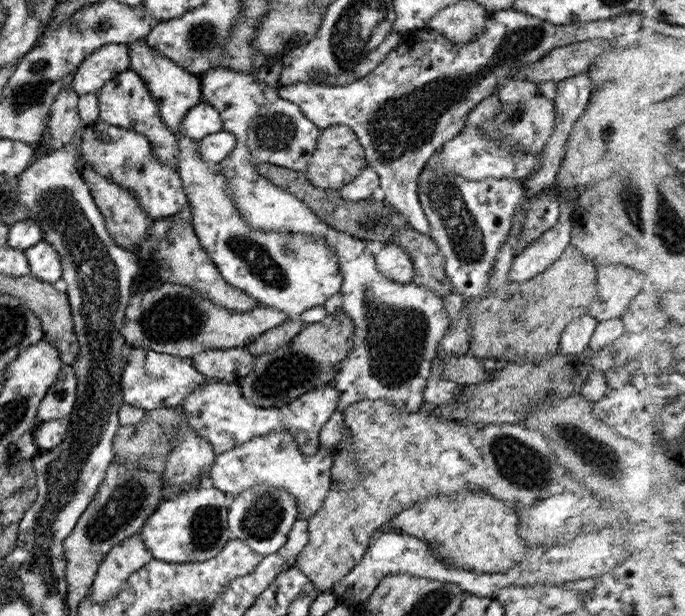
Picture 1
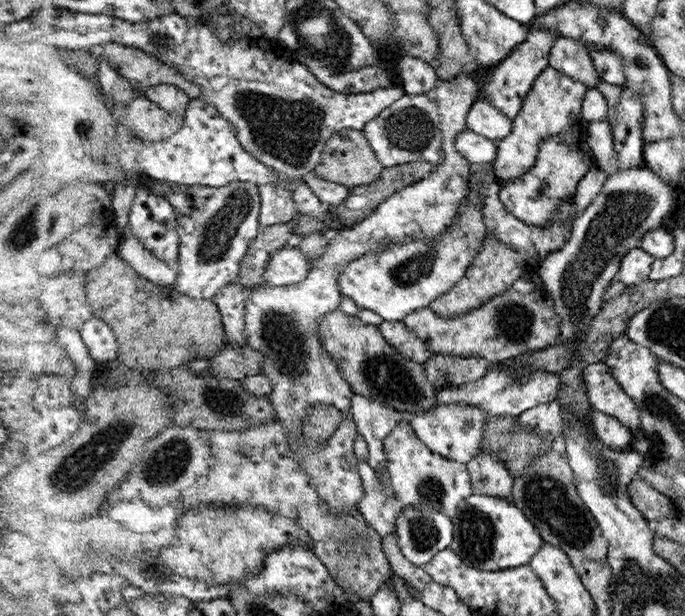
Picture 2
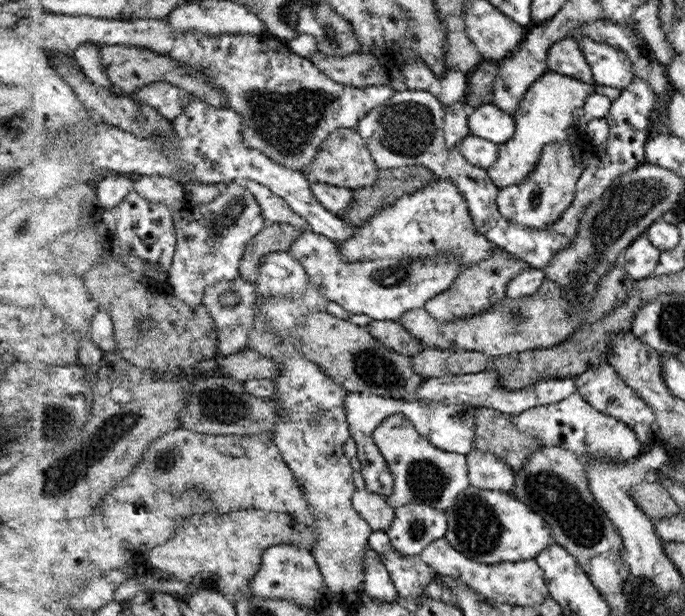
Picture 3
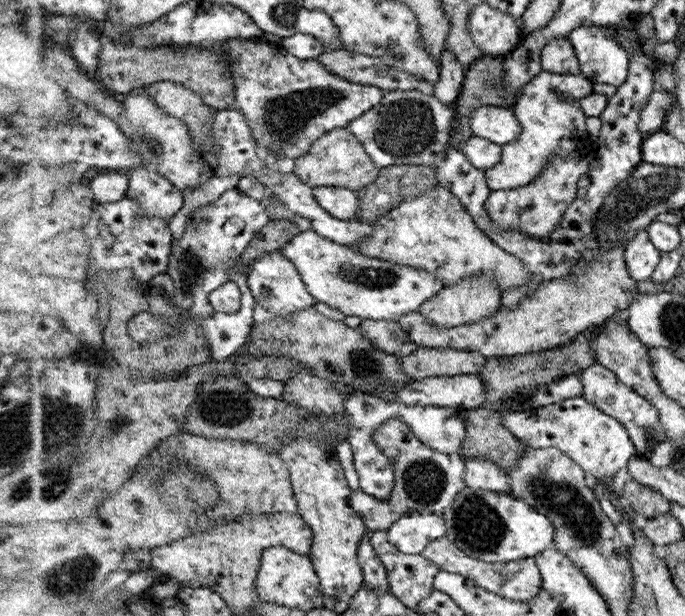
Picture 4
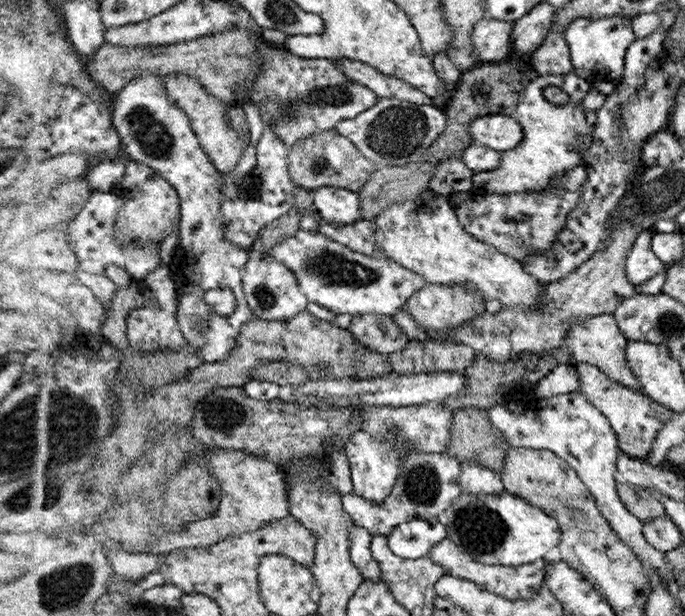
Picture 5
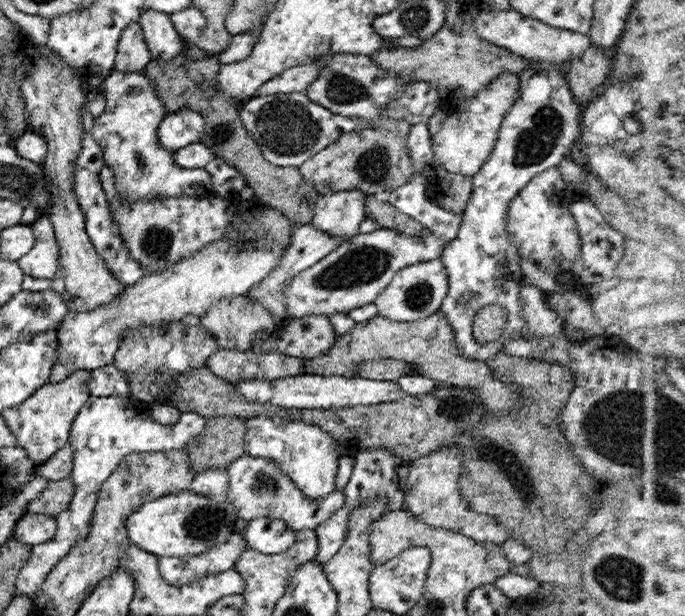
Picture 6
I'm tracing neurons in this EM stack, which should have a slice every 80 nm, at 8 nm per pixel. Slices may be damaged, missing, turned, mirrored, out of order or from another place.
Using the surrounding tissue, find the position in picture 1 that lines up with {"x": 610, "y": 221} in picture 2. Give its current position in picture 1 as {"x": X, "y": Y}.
{"x": 71, "y": 213}

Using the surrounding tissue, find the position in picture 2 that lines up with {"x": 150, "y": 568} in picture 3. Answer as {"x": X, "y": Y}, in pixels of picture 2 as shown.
{"x": 159, "y": 571}

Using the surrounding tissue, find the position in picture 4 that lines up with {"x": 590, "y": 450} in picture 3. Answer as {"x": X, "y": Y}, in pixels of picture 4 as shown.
{"x": 590, "y": 450}

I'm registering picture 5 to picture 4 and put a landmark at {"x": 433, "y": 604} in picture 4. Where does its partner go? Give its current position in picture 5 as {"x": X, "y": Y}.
{"x": 433, "y": 609}

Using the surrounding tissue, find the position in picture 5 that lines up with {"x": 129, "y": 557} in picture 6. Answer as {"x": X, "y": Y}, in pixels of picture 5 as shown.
{"x": 561, "y": 563}

